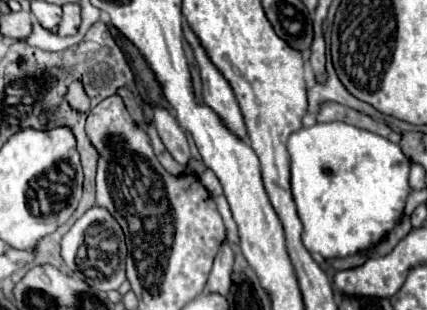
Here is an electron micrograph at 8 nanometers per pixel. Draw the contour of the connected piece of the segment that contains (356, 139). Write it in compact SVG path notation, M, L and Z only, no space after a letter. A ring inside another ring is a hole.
M333 121L295 131L287 141L287 151L291 155L291 191L299 219L303 221L303 245L309 253L319 253L325 259L361 253L375 247L403 217L405 201L411 191L407 183L411 161L397 143L349 123Z

